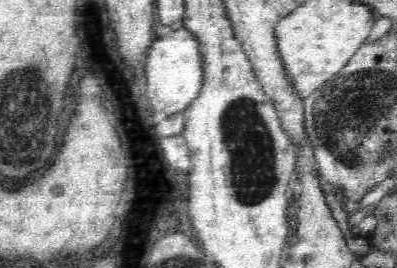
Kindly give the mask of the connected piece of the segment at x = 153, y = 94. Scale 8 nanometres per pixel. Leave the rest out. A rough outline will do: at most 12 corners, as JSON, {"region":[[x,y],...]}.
{"region":[[181,24],[146,57],[154,112],[183,112],[205,79],[197,33]]}

